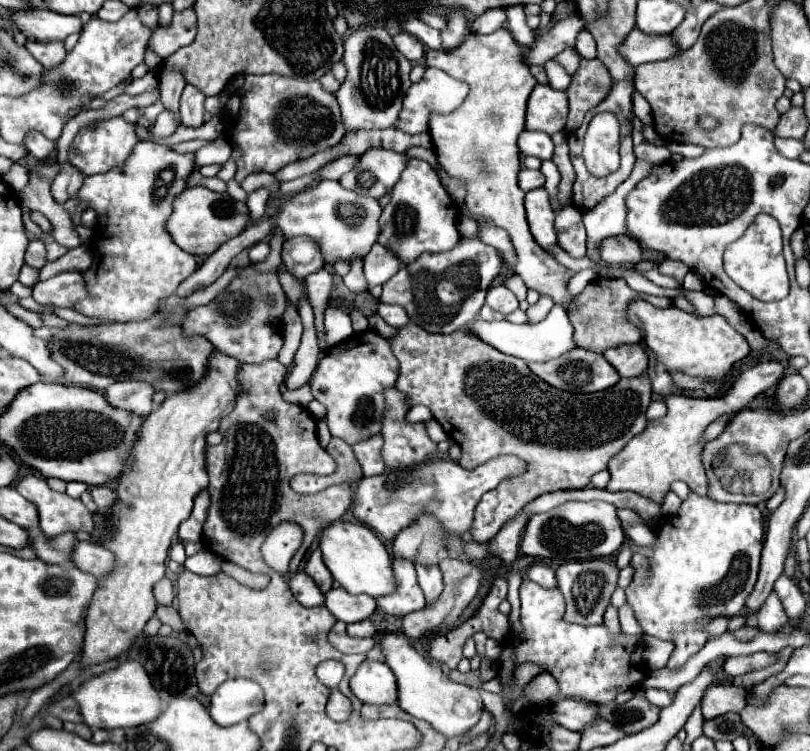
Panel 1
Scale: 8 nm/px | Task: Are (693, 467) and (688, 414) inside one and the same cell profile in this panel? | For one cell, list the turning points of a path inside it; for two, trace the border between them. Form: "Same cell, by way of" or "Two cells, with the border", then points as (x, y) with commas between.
Same cell, by way of (680, 441)

